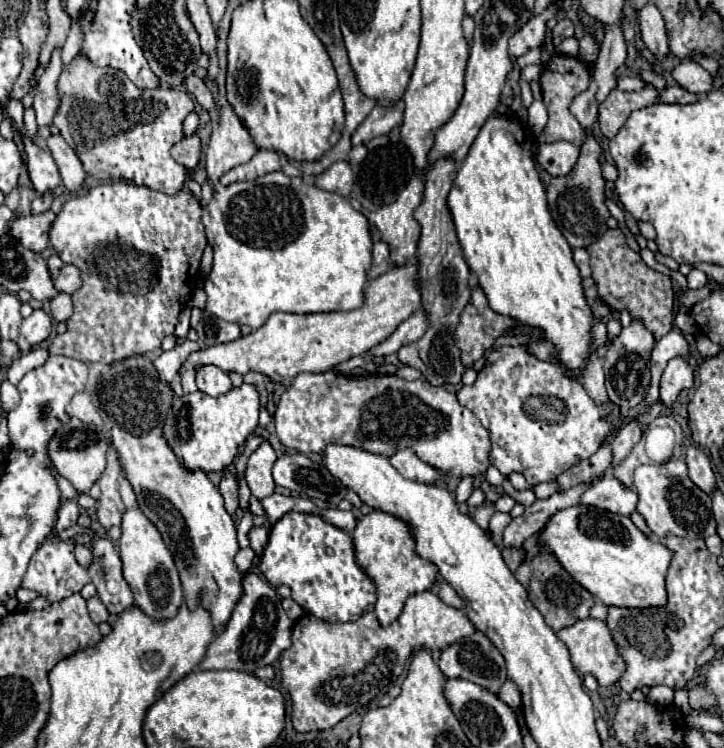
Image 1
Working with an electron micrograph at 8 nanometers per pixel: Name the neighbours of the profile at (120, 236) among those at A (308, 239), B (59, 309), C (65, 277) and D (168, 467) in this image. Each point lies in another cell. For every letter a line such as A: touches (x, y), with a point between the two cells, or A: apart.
A: touches (203, 227)
B: touches (72, 307)
C: touches (80, 274)
D: touches (126, 357)

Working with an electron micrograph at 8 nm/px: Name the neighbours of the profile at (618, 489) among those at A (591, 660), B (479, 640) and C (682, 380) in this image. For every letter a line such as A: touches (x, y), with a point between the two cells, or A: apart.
A: apart
B: apart
C: apart

